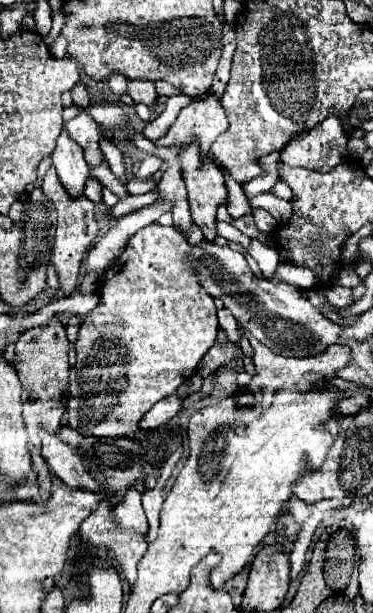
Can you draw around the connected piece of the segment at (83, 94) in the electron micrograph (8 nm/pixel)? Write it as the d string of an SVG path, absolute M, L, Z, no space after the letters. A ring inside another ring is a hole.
M80 81L80 85L76 85L76 89L72 89L72 99L74 99L74 105L78 105L78 107L90 105L88 87L86 87L82 81Z

